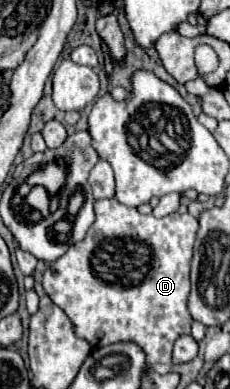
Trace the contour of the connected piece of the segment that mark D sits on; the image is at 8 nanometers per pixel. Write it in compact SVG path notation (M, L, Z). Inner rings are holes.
M100 199L94 203L94 211L96 211L96 221L92 223L92 227L88 229L86 237L80 243L74 243L58 261L54 261L46 271L44 271L44 291L46 295L70 317L72 325L74 325L74 333L82 339L86 339L92 347L106 347L110 343L126 343L126 341L134 341L148 359L148 365L156 365L156 363L172 363L172 345L180 335L188 335L190 333L190 323L192 317L186 309L186 301L188 301L188 293L190 293L190 259L192 259L192 245L194 245L194 235L198 231L198 221L184 213L184 215L166 215L162 219L156 219L154 215L140 215L134 207L122 205L116 199Z

